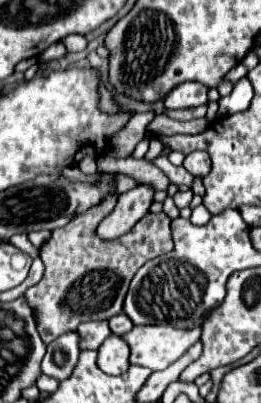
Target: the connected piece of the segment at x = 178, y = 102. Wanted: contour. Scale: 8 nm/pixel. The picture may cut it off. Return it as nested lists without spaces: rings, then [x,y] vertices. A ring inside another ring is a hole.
[[[182,82],[178,86],[174,86],[166,100],[164,106],[170,108],[196,108],[202,104],[208,104],[208,86],[206,84],[198,84],[198,82]]]

